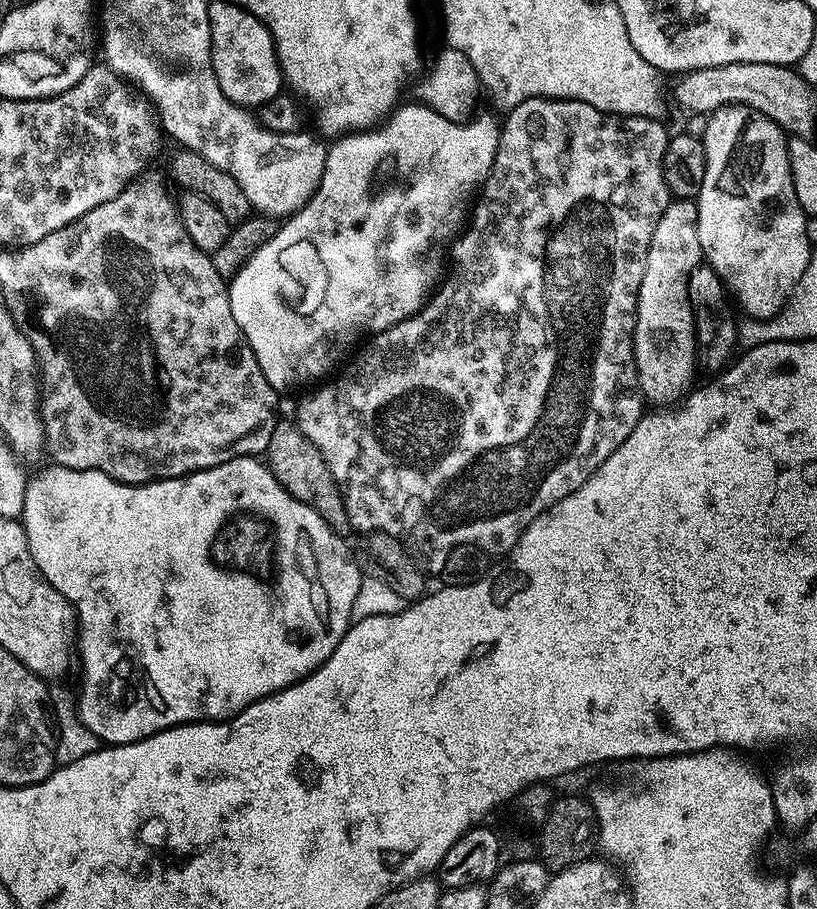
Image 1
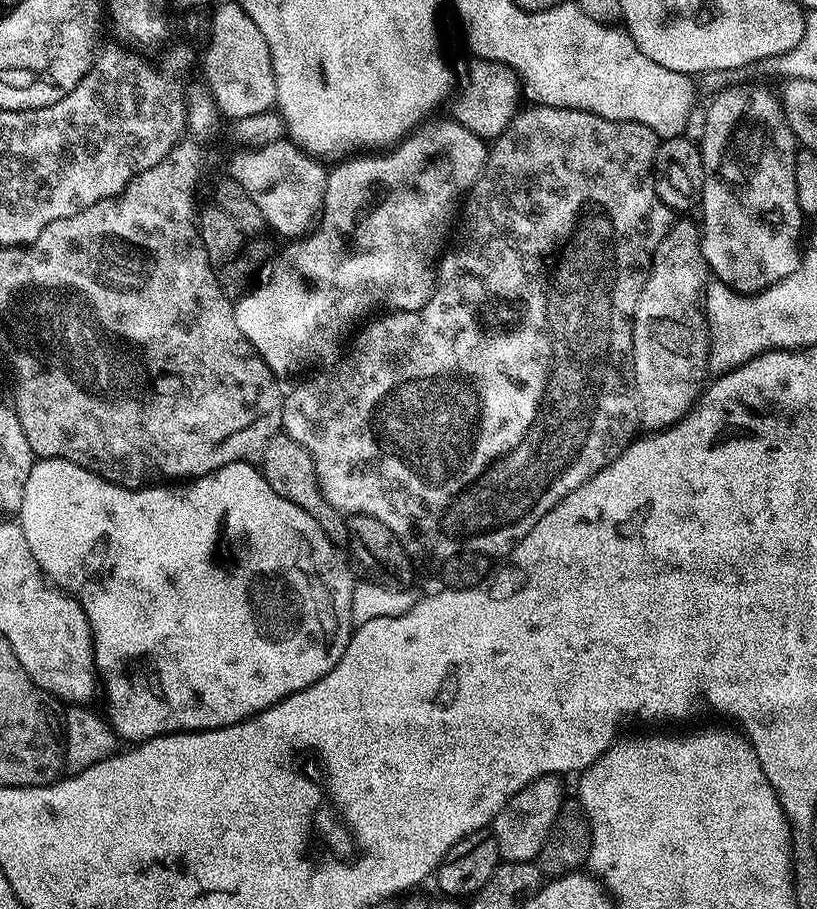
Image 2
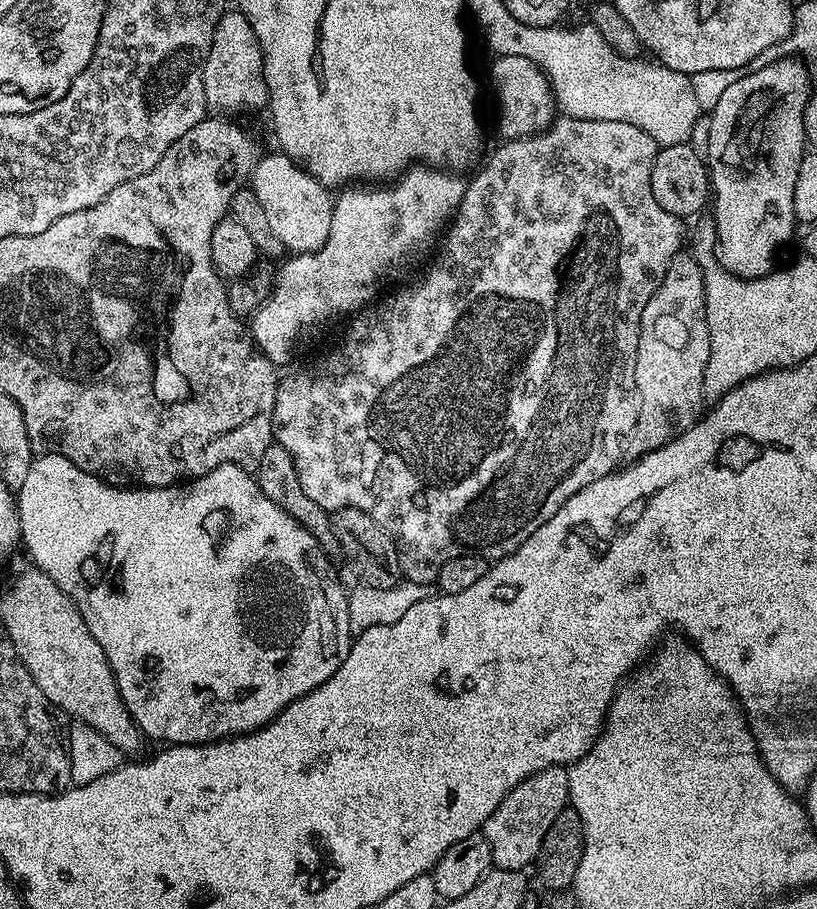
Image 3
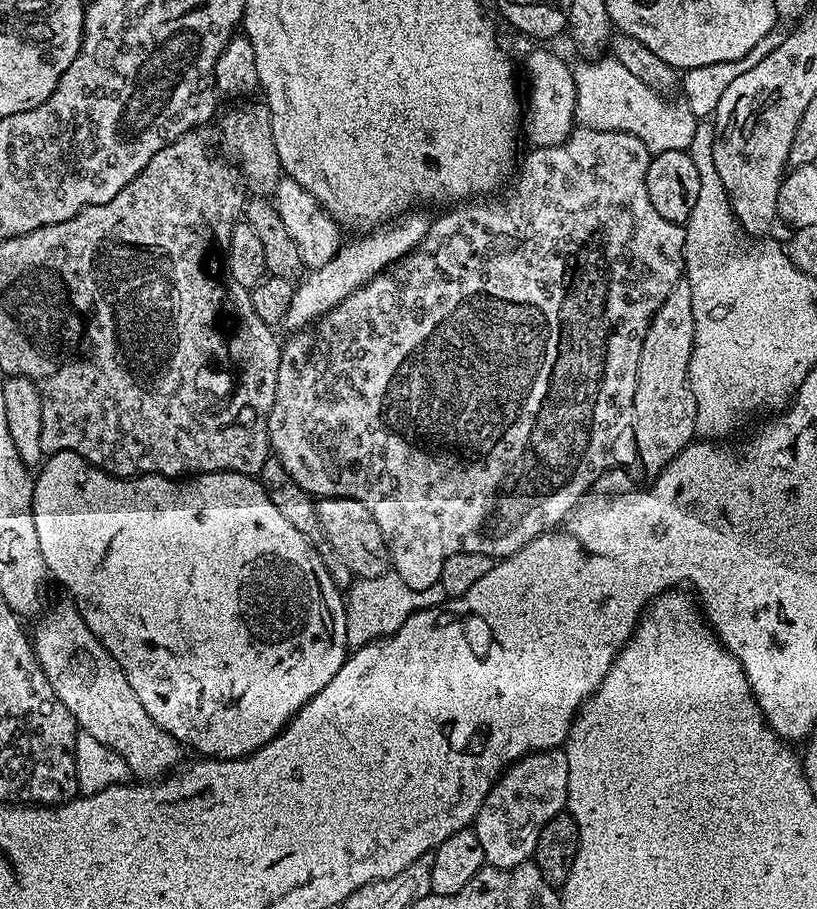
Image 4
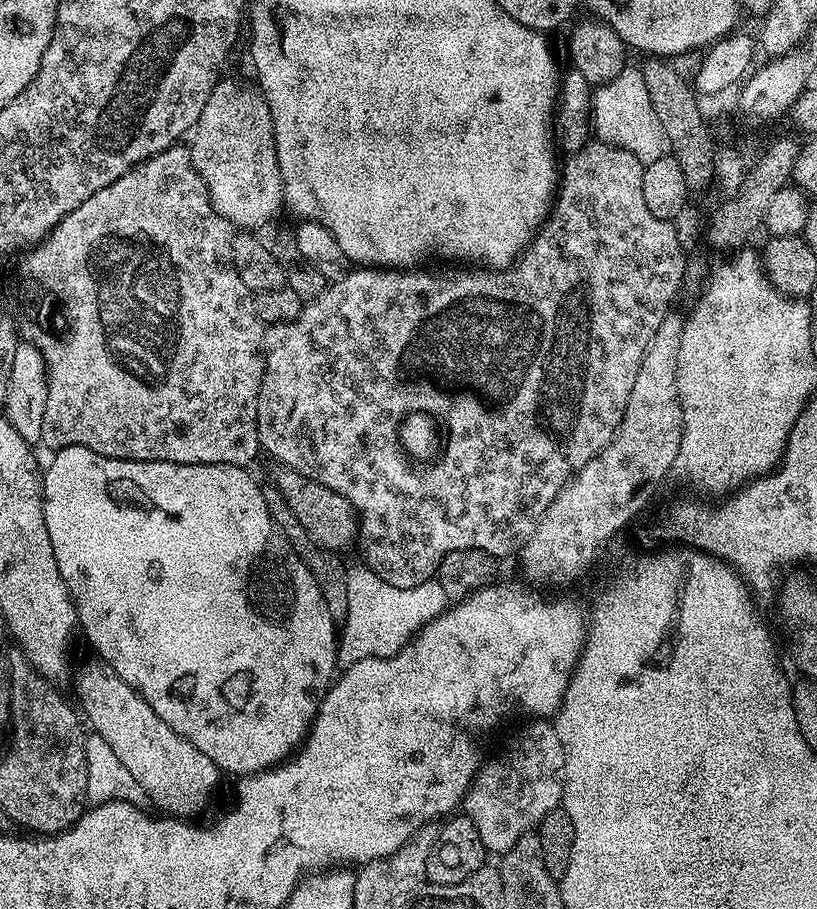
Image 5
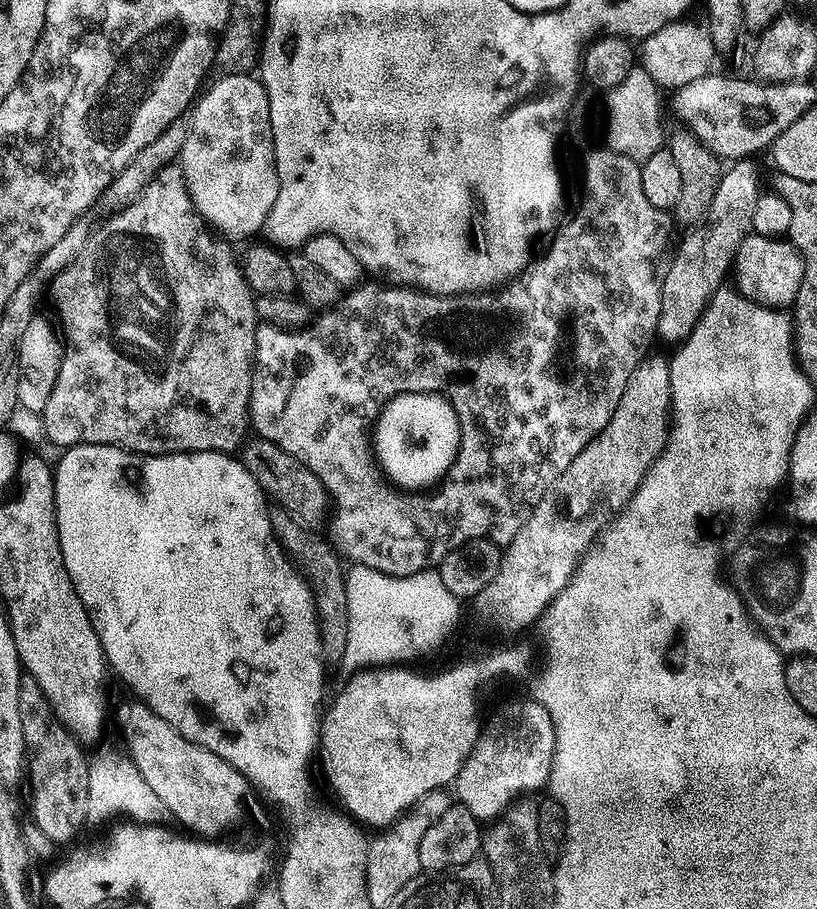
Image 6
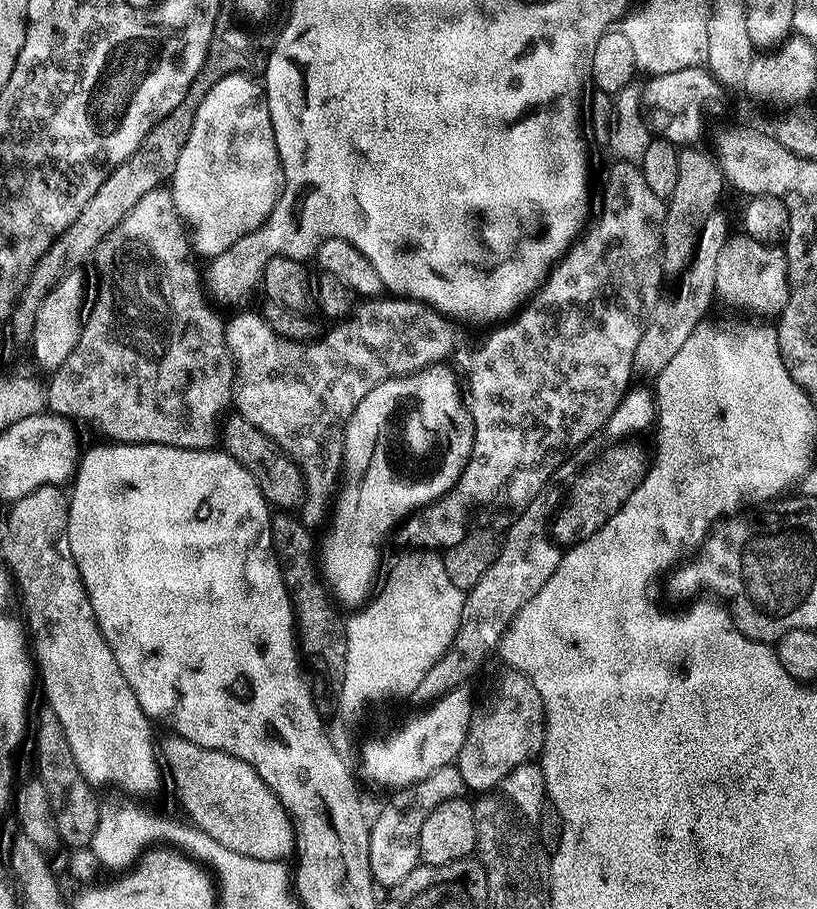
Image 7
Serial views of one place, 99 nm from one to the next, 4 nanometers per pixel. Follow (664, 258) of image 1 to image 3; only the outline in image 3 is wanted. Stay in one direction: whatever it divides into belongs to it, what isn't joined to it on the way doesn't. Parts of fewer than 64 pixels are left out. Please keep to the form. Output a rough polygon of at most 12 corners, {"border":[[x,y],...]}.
{"border":[[681,250],[642,310],[634,436],[661,448],[700,419],[704,275]]}

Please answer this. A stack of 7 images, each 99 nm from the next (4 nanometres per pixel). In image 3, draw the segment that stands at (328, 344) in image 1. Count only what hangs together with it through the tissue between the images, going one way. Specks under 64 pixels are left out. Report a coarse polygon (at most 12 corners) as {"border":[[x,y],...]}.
{"border":[[420,162],[345,187],[332,239],[279,265],[256,346],[283,366],[307,328],[427,257],[463,175]]}

